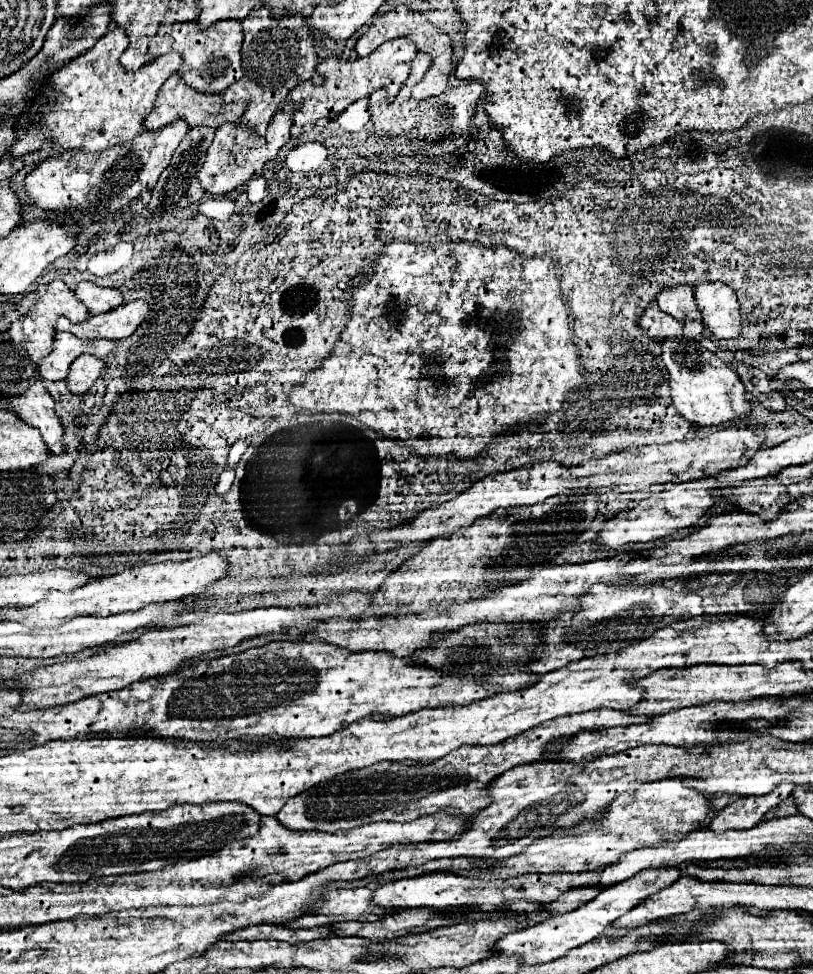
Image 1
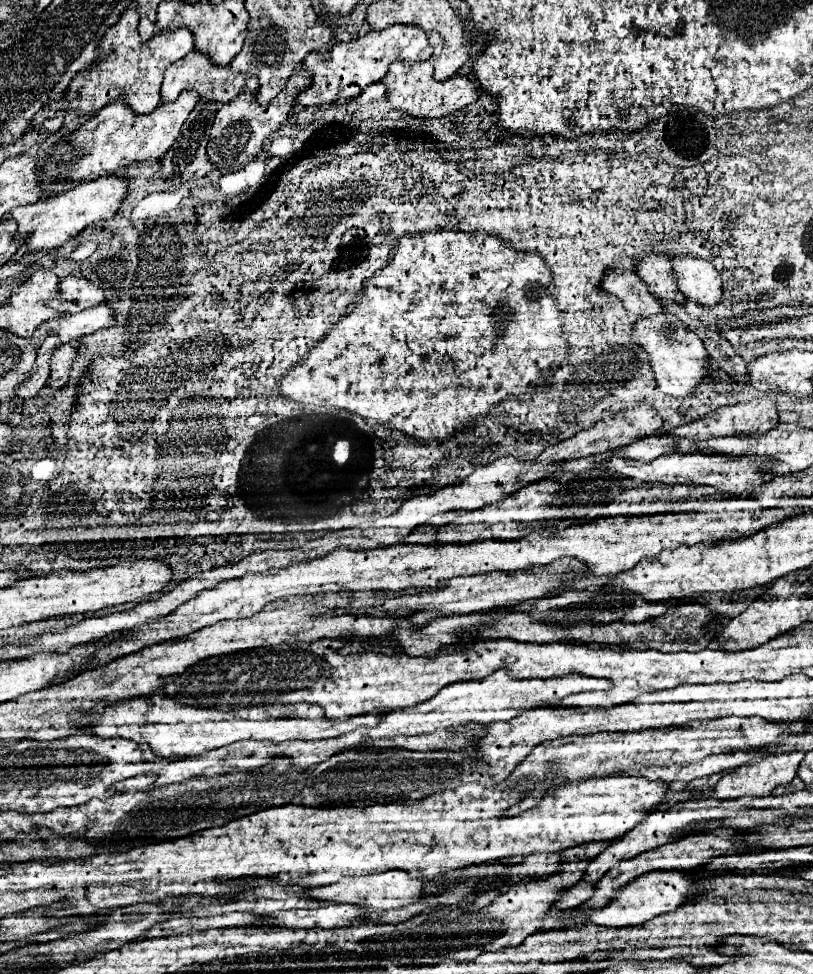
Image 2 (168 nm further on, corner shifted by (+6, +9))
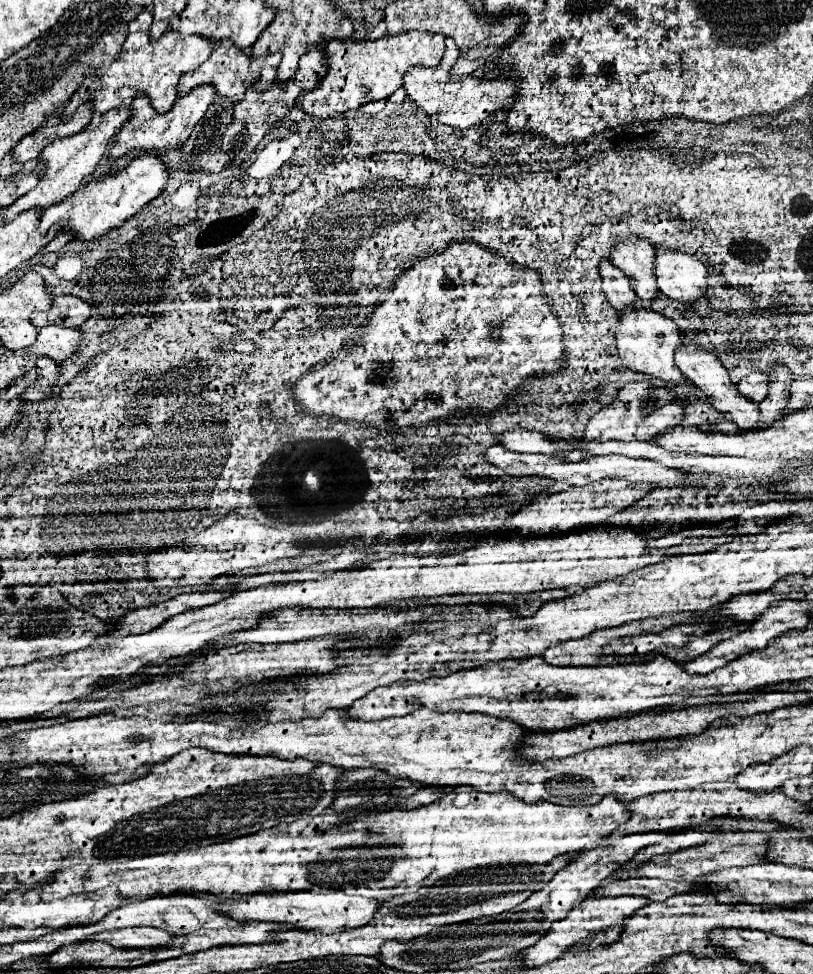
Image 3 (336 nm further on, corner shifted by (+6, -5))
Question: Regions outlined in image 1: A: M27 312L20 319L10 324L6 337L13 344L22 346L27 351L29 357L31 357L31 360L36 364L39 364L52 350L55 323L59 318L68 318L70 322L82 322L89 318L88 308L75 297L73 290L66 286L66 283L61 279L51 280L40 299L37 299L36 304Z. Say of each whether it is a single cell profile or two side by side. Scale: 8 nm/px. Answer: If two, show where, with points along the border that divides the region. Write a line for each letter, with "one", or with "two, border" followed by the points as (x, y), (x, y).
A: one

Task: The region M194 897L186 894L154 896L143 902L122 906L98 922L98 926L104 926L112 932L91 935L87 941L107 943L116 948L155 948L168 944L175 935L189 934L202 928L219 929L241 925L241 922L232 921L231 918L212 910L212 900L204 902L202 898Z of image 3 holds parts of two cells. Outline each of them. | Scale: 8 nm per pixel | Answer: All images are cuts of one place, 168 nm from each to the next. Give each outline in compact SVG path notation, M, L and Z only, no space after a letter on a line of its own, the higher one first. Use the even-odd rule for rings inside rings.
M176 894L166 896L154 896L143 902L136 902L113 910L104 920L99 920L98 926L104 926L106 930L121 930L125 928L154 927L168 932L168 935L185 935L198 929L219 929L235 927L241 922L232 921L223 914L212 910L212 900L204 902L202 898L194 898L193 895Z
M154 927L125 928L91 935L87 941L107 943L116 948L155 948L173 940L173 935Z

